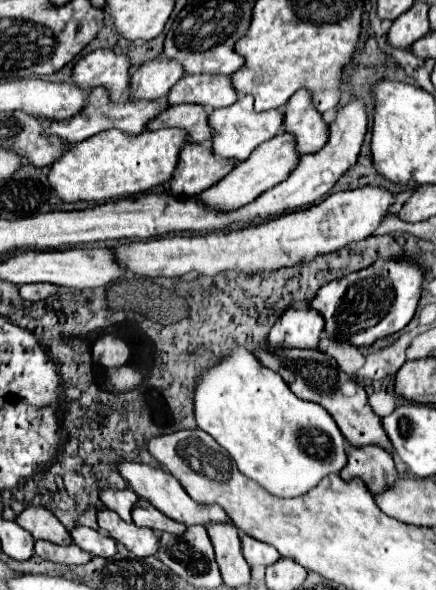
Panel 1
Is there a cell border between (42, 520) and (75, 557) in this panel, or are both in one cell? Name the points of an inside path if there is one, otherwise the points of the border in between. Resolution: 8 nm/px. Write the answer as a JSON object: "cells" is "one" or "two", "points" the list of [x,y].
{"cells":"two","points":[[35,541],[45,540],[49,543],[60,546],[67,546],[73,543]]}

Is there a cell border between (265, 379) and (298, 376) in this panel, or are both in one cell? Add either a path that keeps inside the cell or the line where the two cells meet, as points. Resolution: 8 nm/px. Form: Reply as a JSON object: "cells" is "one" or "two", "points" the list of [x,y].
{"cells":"two","points":[[255,353],[257,359],[264,366],[277,372],[284,379],[284,382],[288,384],[290,390],[298,398],[323,406],[333,419]]}

